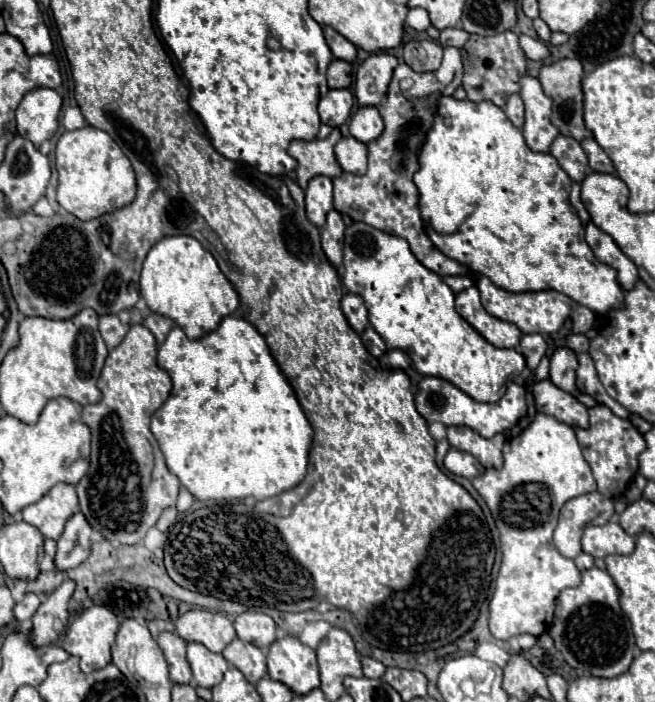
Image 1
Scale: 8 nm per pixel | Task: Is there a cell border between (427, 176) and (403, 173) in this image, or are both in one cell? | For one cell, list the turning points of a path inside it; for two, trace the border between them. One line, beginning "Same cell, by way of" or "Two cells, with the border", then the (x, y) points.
Two cells, with the border (434, 122), (433, 128), (427, 134), (424, 148), (421, 150), (419, 171), (414, 175), (414, 181), (420, 194), (419, 208), (425, 231)

